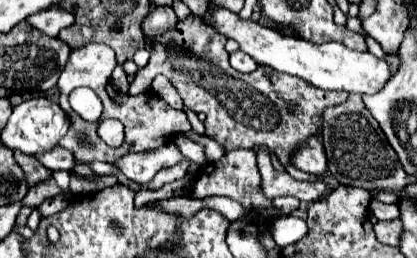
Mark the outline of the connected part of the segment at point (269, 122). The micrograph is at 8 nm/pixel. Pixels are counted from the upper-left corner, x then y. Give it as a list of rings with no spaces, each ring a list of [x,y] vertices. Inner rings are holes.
[[[197,16],[187,18],[185,22],[177,22],[175,30],[163,34],[151,52],[151,60],[145,68],[141,68],[135,74],[135,80],[129,86],[127,94],[139,94],[143,92],[141,86],[151,86],[153,78],[157,74],[165,74],[169,82],[175,86],[179,96],[183,98],[183,104],[191,108],[193,112],[205,112],[205,126],[207,126],[207,136],[217,140],[225,152],[237,150],[237,148],[247,148],[247,150],[257,150],[259,142],[267,144],[269,150],[281,160],[281,164],[291,164],[291,154],[295,152],[297,146],[303,146],[305,138],[315,136],[321,130],[323,122],[323,110],[327,106],[337,106],[347,100],[347,92],[327,92],[321,88],[311,86],[309,82],[297,78],[297,76],[287,76],[283,72],[271,70],[269,66],[259,66],[251,74],[241,74],[231,68],[229,64],[229,54],[225,52],[225,38],[203,24]]]

